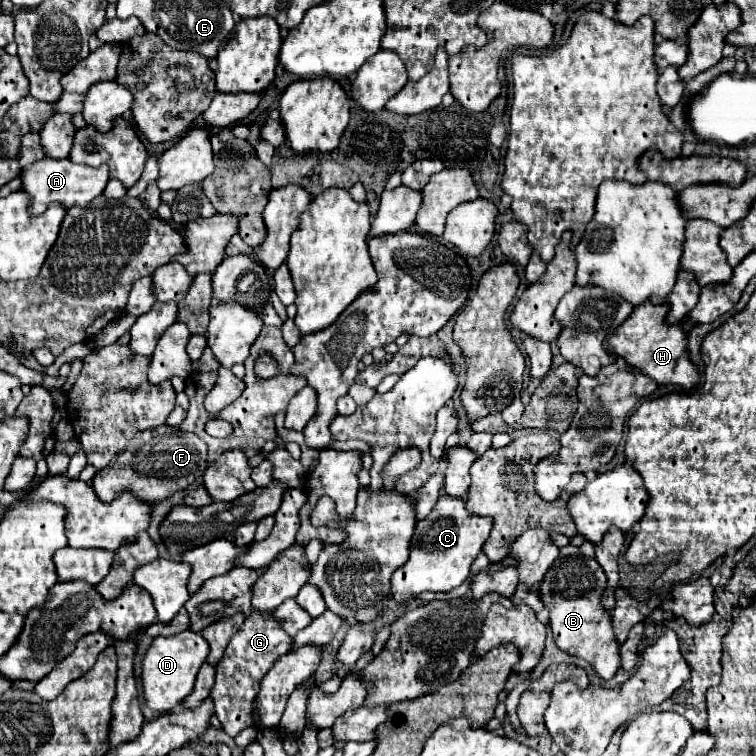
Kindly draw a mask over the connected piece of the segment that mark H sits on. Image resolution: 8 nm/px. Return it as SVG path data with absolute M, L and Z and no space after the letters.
M649 300L634 308L630 316L609 338L609 350L625 358L627 364L641 370L645 376L653 378L659 384L679 384L691 390L699 384L699 370L689 360L687 332L683 331L682 323L668 325L664 321L668 310L667 303L654 305Z

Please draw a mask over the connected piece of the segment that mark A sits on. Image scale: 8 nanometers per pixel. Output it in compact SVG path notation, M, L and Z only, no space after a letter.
M45 158L27 166L21 176L23 176L23 190L31 198L31 212L41 214L51 202L59 202L65 208L73 208L73 206L83 208L85 204L89 204L89 200L103 194L109 182L109 168L105 168L105 164L101 164L101 168L89 168L83 164L73 164L69 158L65 160Z

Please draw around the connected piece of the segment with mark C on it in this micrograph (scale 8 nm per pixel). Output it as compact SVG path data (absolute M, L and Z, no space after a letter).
M441 496L425 520L417 522L415 532L421 532L411 542L409 560L397 568L391 576L391 590L397 604L405 604L409 598L421 592L449 592L469 576L471 564L481 552L493 520L489 516L477 516L465 508L465 500L453 500L453 496Z

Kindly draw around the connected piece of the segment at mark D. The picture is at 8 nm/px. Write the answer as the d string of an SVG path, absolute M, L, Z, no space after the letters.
M185 630L175 636L157 636L143 658L143 688L147 706L157 712L167 712L183 702L195 684L197 672L209 654L209 644L199 632Z

